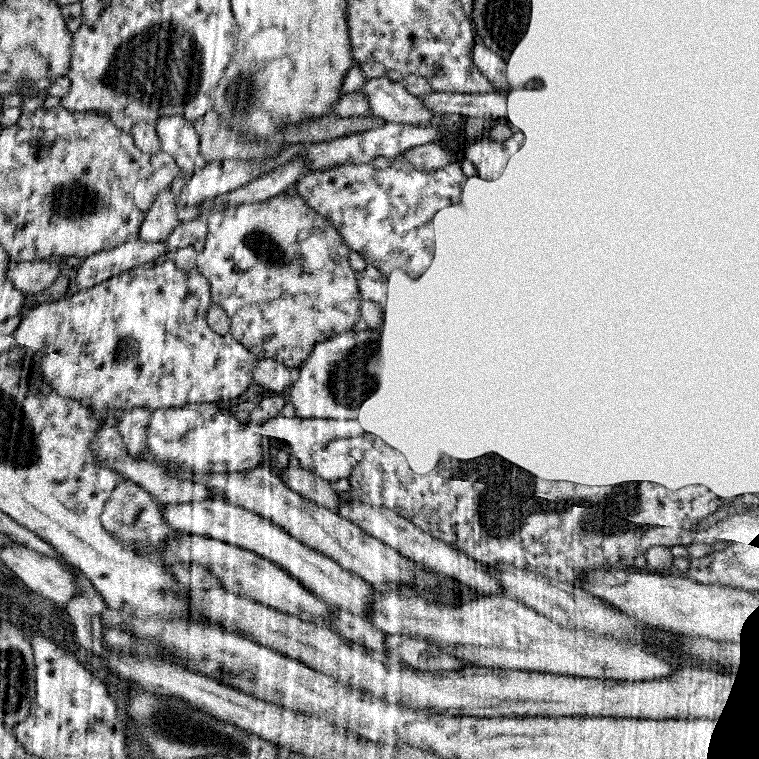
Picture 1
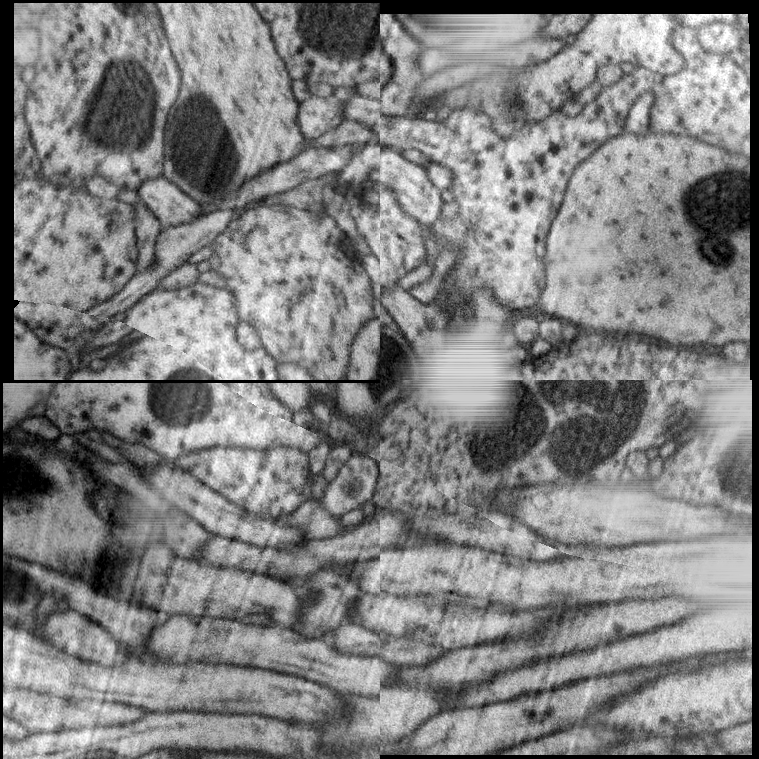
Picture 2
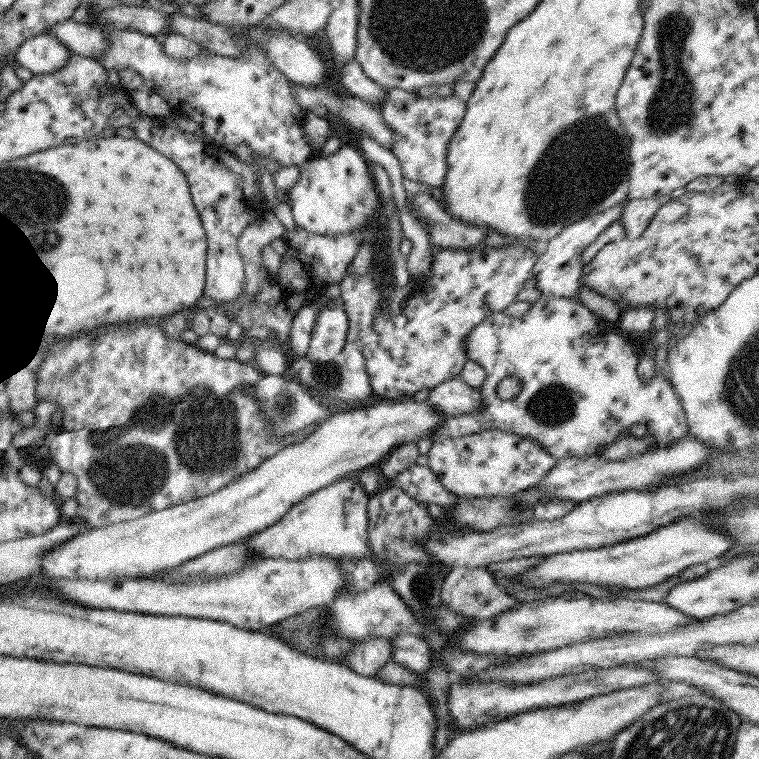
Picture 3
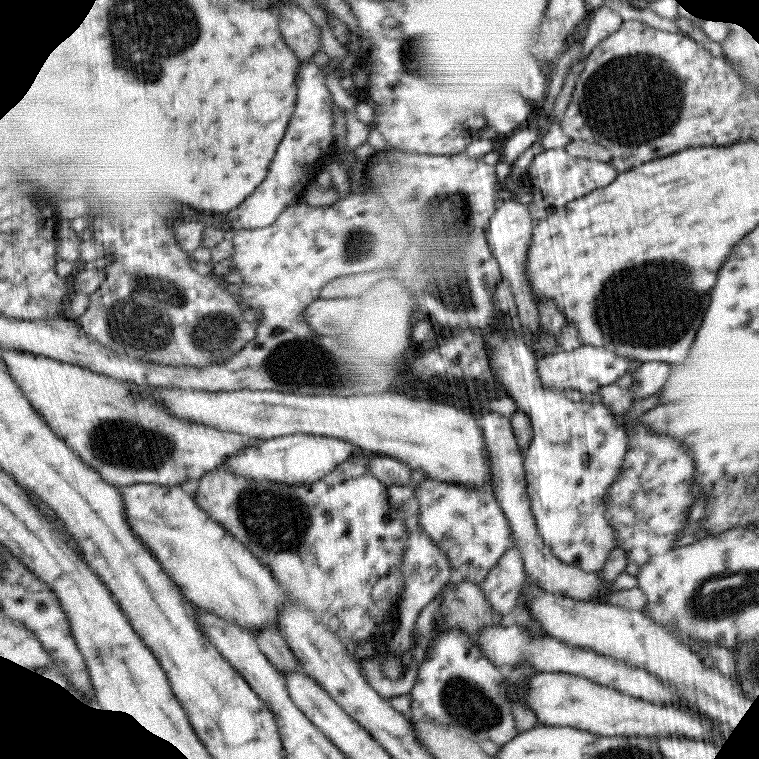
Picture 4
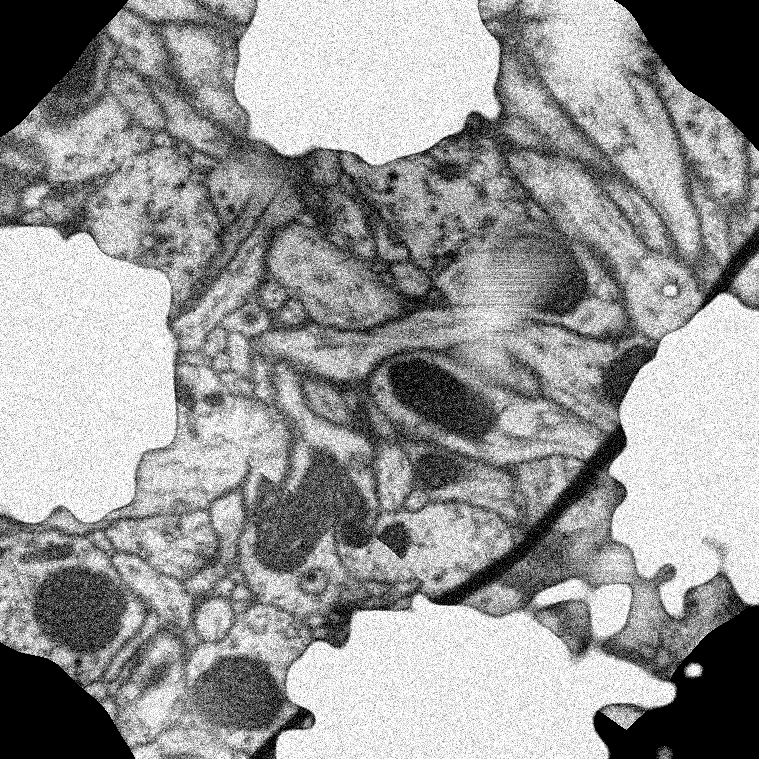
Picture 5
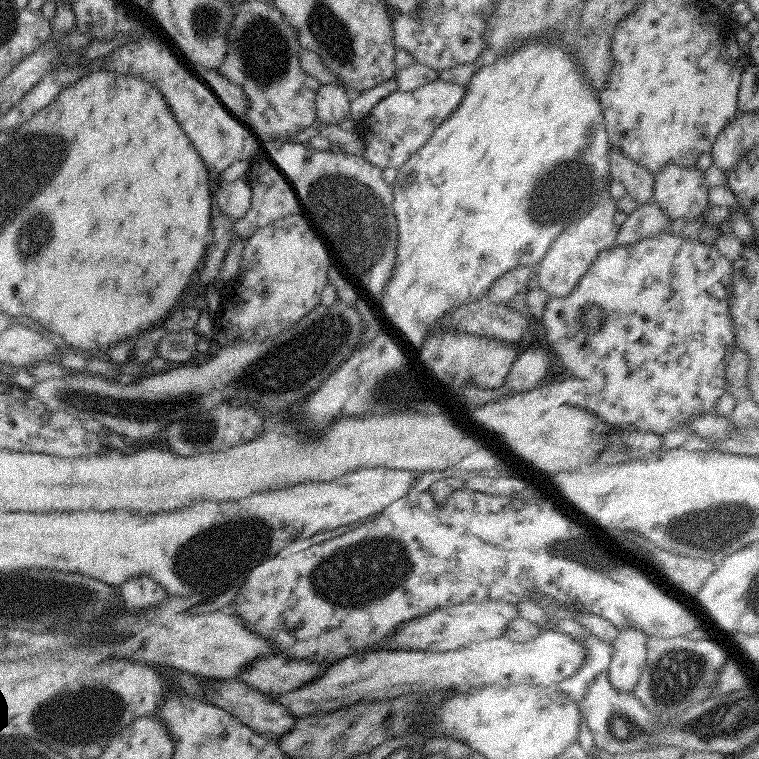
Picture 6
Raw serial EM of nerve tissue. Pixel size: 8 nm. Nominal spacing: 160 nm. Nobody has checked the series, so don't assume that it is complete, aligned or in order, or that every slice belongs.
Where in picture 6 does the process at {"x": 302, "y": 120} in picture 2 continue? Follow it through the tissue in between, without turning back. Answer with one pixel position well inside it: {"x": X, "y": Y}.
{"x": 402, "y": 124}

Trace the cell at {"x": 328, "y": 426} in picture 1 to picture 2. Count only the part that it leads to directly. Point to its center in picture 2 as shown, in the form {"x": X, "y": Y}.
{"x": 354, "y": 486}

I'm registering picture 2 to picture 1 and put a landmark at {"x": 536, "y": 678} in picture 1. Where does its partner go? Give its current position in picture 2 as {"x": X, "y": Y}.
{"x": 569, "y": 650}

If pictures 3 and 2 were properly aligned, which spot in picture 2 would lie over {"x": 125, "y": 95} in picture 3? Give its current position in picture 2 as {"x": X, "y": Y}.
{"x": 621, "y": 84}

